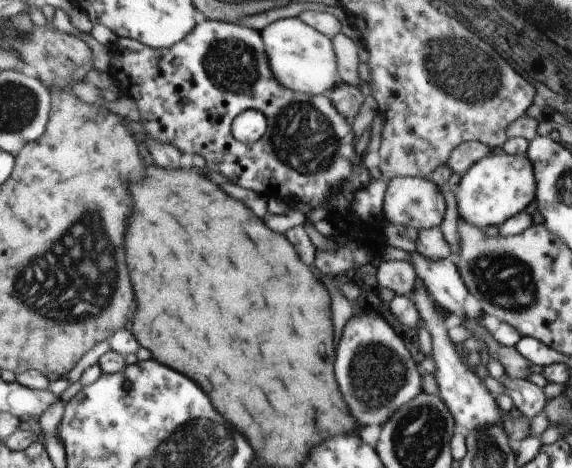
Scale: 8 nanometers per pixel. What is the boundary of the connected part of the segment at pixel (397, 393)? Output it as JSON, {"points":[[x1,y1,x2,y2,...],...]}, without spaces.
{"points":[[367,310,363,316,359,316,355,311,354,316,347,322,339,340,339,360,335,360,335,368,339,368,339,384,343,384,343,396,347,396,347,404,351,404,351,412,355,412,355,420,359,420,358,424,362,427,385,426,400,407,410,403,421,393,421,376,403,340,374,311]]}

